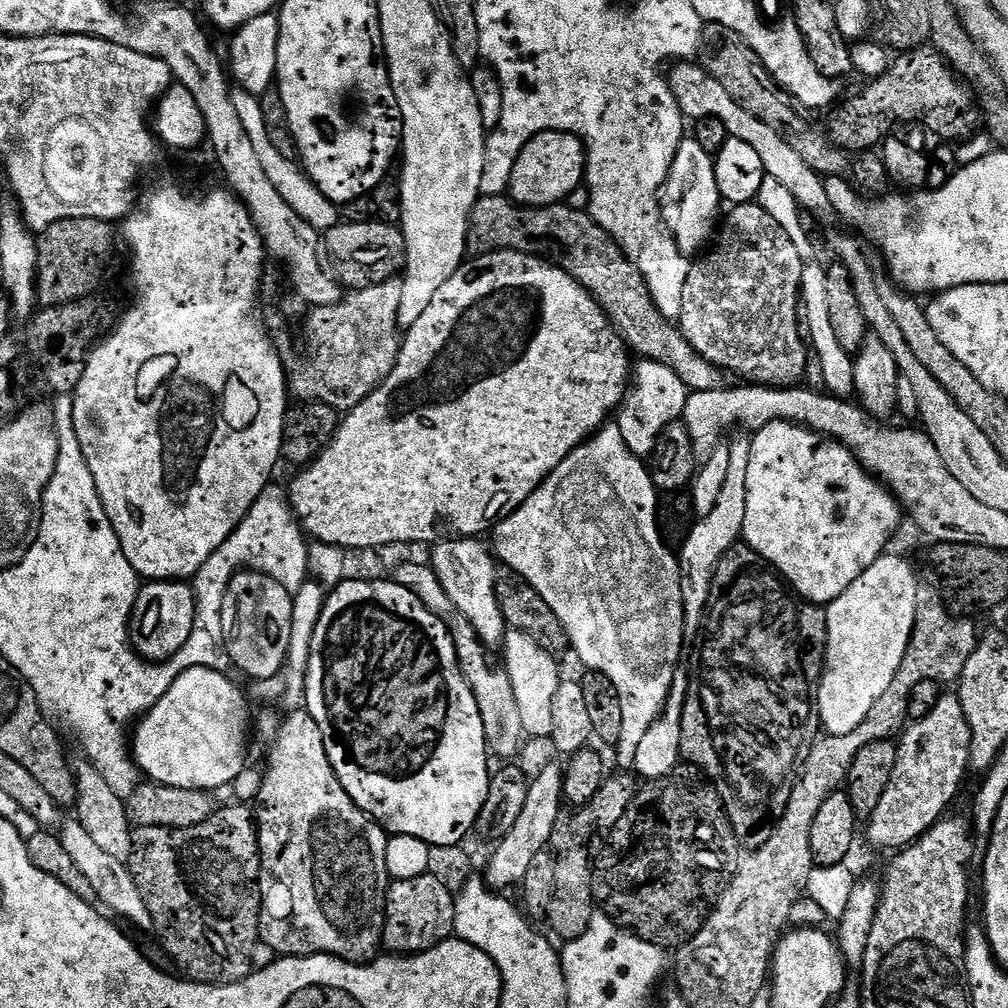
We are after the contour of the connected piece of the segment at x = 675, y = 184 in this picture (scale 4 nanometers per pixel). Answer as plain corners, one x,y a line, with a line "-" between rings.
686,138
678,146
668,182
662,189
662,220
682,251
699,253
713,239
721,215
720,206
722,199
715,178
713,153
702,150
695,138

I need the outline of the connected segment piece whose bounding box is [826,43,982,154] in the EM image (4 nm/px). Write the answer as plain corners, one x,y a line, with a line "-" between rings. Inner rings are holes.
931,43
899,53
888,71
873,79
868,86
861,96
852,96
845,104
837,103
827,113
828,136
834,144
849,154
875,149
881,141
895,133
892,131
895,130
896,124
921,124
922,127
929,128
934,135
941,136
944,140
956,140
955,142
968,140
981,127
982,113
971,87
956,75
956,71
945,62
942,53
933,48

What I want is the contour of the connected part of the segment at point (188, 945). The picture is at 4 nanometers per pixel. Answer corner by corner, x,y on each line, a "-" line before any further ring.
233,803
233,808
217,807
210,819
206,822
198,822
198,826
186,826
185,828
163,828
162,826
146,826
136,828
132,833
132,853
127,862
133,878
140,888
141,896
146,907
150,910
153,919
151,931
160,939
164,952
181,968
187,979
200,976
200,984
233,984
239,980
245,980
254,971
251,964
251,950
260,942
260,833
254,823
254,812
251,807
243,803

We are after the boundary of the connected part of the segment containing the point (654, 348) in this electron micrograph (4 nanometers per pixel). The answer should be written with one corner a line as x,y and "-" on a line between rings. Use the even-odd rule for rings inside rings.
507,195
503,196
481,196
479,200
476,201
475,206
472,208
472,213
468,219
468,252
472,256
485,256
491,252
527,252
528,255
537,257
542,260
549,261
556,265
556,267
566,270
566,274
570,274
574,279
579,282
585,290
592,293
593,298
600,303
600,309
606,313
608,316
608,321
612,324
613,328
620,333
620,336
625,342
625,345
633,353
637,352
637,357
653,360
658,362
662,366
666,366
670,370
674,370
674,374
678,374
678,378
682,378
682,382
687,386
689,393
692,394
703,394
708,390
718,390
719,388
725,387
726,384
726,374
718,366
714,366
710,362
706,362
706,358
702,358
702,354
698,354
694,350
694,346
690,346
690,342
686,342
686,338
681,334
679,327
675,323
672,324
667,320
666,317
660,313
660,308
656,305
656,300
652,297
652,292
648,289
649,281
640,272
640,268
636,265
636,261
630,259
628,253
620,247
620,243
615,240
612,235
606,230
602,230
602,226
598,226
598,222
594,222
594,218
587,211
584,212
580,208
571,208
571,203
561,202
559,204
547,204
541,208
527,208
525,204
518,204
515,200
509,198

